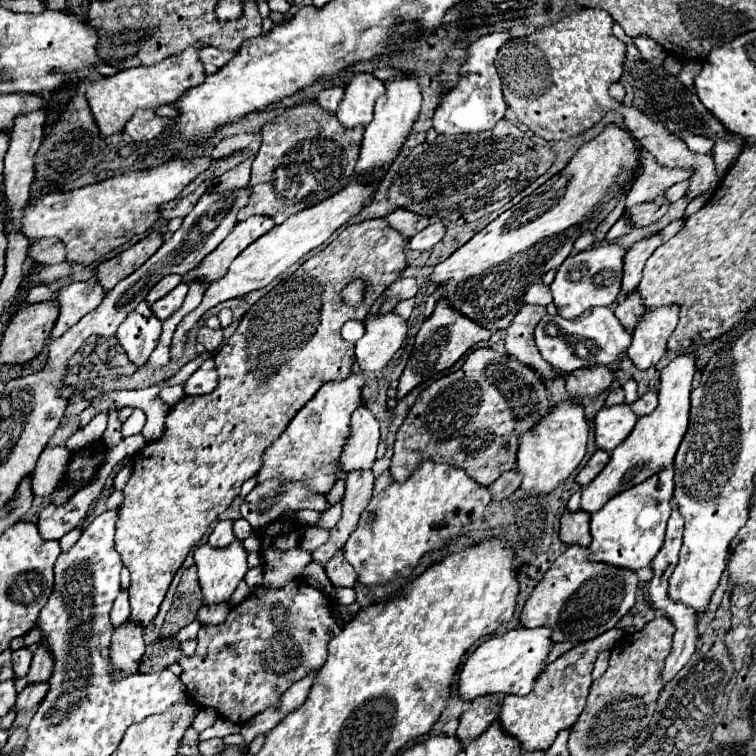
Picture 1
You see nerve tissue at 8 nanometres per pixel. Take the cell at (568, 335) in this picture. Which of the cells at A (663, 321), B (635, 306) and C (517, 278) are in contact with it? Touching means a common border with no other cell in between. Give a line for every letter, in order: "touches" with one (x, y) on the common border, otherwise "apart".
A: touches (630, 342)
B: touches (621, 322)
C: apart

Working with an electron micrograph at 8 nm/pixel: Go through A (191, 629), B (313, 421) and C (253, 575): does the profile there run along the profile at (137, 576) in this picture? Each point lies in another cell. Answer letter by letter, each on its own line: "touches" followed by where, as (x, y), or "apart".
A: apart
B: touches (294, 415)
C: apart

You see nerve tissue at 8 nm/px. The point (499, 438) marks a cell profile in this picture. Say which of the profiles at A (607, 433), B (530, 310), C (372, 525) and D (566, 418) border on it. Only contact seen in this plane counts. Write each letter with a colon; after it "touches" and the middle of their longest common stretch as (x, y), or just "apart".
A: apart
B: touches (521, 362)
C: touches (447, 463)
D: touches (528, 431)

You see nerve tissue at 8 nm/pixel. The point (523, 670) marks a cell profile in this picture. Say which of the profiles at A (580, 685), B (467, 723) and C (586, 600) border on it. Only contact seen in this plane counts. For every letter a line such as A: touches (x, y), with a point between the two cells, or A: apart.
A: touches (531, 688)
B: touches (487, 694)
C: touches (539, 626)

